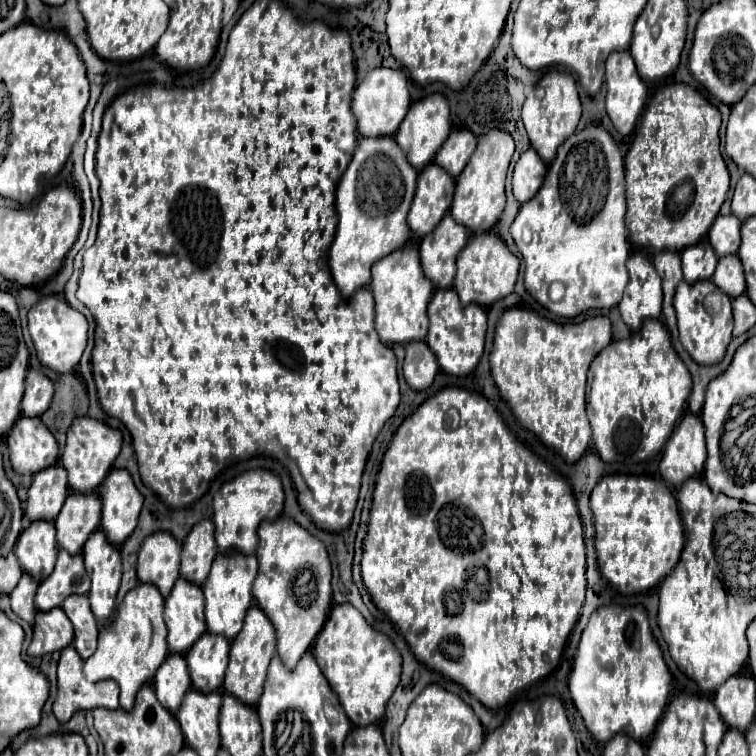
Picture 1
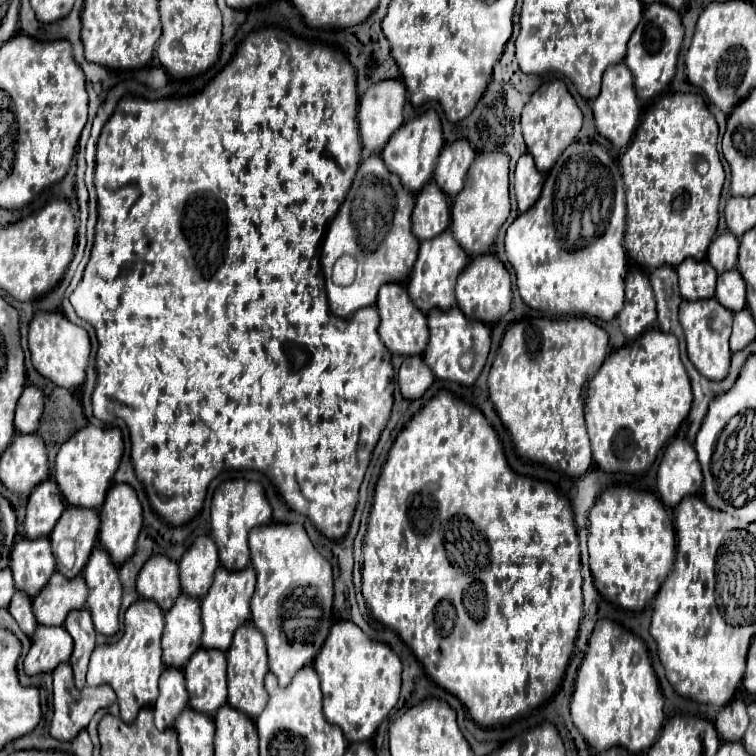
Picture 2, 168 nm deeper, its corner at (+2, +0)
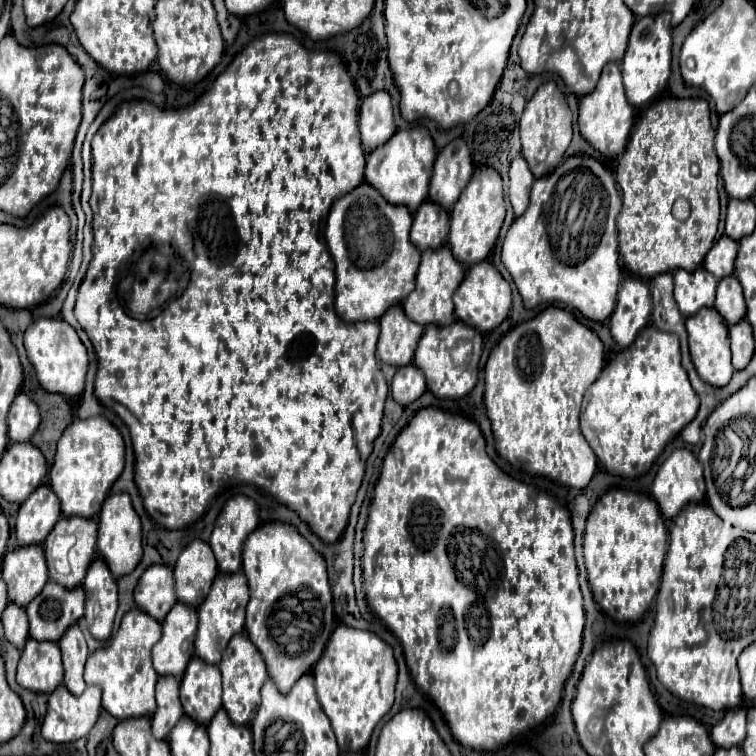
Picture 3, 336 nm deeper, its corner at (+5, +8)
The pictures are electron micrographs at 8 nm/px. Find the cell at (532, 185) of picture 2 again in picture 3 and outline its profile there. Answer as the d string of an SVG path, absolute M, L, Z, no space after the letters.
M519 155L511 161L511 169L509 169L509 201L513 205L515 215L519 217L527 205L529 205L529 193L531 193L531 185L535 181L533 173L529 171L529 165L525 163L525 159Z

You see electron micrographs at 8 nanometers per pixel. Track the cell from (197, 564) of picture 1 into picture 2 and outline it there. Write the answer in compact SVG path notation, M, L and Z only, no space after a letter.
M202 535L194 541L194 545L184 553L184 559L180 559L180 583L182 593L194 599L202 599L214 579L216 567L220 567L216 545L212 543L212 537Z

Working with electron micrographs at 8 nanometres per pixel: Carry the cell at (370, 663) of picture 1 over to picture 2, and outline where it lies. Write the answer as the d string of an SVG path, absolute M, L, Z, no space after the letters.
M340 621L332 627L324 647L314 659L324 693L324 715L328 723L338 725L348 743L368 743L376 729L392 711L400 695L402 663L384 643L372 641L352 621Z

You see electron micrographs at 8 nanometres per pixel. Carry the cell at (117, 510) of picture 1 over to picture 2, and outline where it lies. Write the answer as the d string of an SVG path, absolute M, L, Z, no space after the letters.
M116 483L110 487L106 501L100 509L100 547L112 557L114 565L122 565L128 561L136 551L136 541L142 529L142 507L138 503L138 497L130 485Z

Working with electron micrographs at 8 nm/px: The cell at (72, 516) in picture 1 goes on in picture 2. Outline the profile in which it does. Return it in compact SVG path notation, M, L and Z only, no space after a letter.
M68 507L50 535L56 571L68 579L80 575L96 545L98 529L100 529L98 511Z

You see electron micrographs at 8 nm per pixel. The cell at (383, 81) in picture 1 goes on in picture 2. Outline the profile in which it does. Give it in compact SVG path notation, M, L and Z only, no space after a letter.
M400 79L394 81L384 81L384 83L376 83L376 87L368 89L362 97L360 97L360 105L358 105L358 123L360 123L360 139L364 145L364 151L368 155L378 155L384 147L384 143L388 143L388 139L392 137L394 131L400 129L400 125L404 123L404 109L406 103L406 87Z

